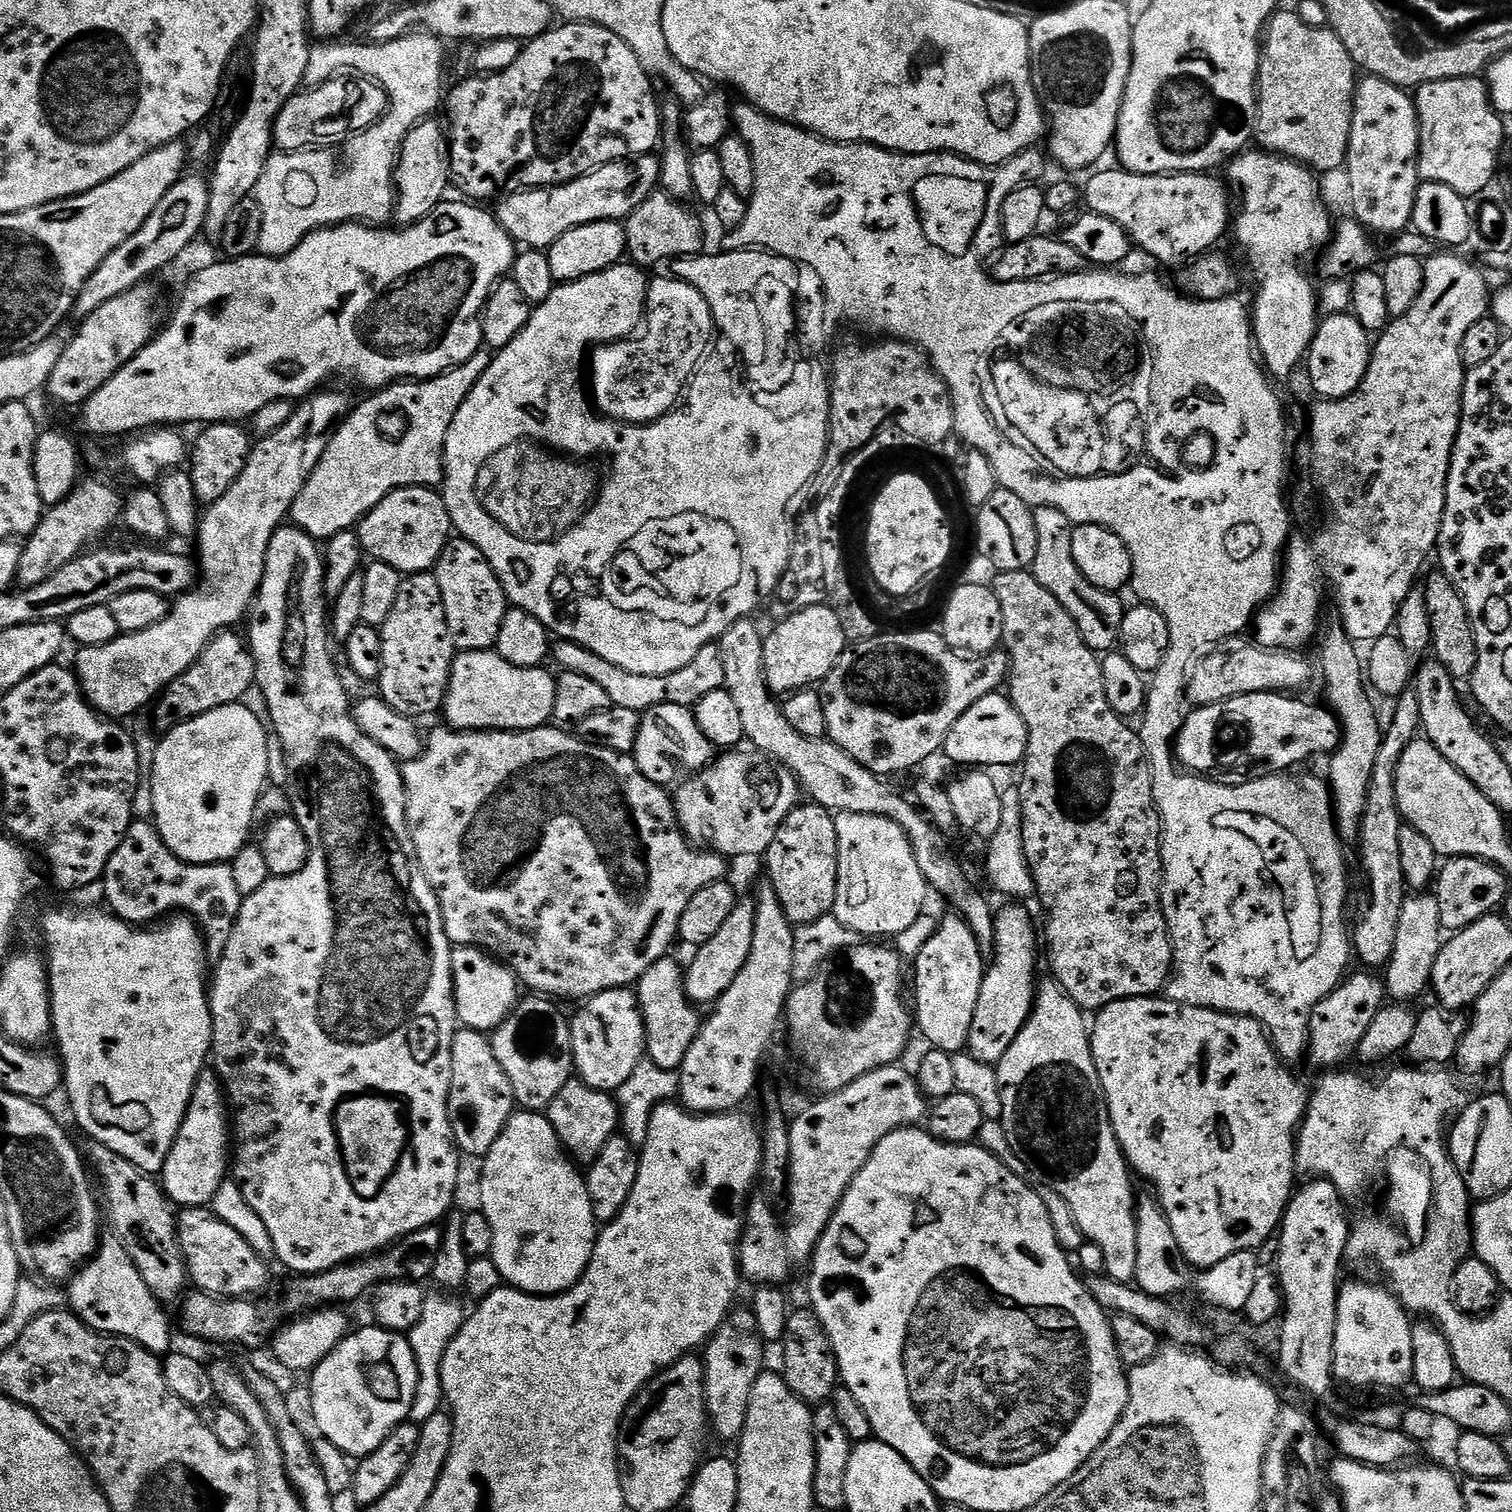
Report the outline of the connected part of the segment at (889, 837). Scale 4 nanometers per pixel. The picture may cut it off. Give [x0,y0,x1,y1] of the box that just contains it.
[831,813,930,938]

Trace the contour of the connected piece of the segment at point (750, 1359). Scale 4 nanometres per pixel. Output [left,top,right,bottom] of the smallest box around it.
[702,1310,766,1441]

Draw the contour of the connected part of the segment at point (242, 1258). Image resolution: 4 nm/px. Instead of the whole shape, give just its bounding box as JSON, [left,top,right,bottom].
[176,1207,268,1298]

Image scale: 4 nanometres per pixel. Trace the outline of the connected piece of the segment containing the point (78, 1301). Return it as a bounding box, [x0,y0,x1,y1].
[67,1234,173,1354]

